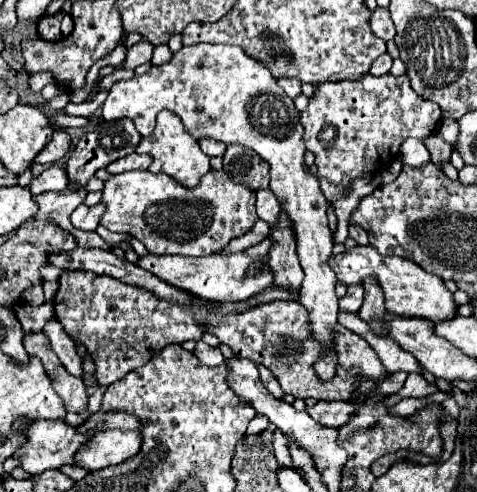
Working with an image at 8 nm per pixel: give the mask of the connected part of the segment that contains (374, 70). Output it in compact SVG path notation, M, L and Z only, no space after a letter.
M383 54L381 58L377 58L377 60L371 64L371 70L369 70L369 72L371 72L373 76L383 76L383 74L387 74L387 72L391 70L391 62L393 62L391 56L389 56L389 54Z

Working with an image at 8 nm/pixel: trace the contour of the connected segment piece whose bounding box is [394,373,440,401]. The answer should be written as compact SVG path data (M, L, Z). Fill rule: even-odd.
M411 373L404 383L402 389L394 396L400 399L404 397L422 398L440 391L434 384L428 383L421 375Z

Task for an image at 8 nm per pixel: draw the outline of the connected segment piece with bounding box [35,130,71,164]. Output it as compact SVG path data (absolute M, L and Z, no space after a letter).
M57 130L53 134L53 140L41 150L41 154L37 154L35 164L53 164L57 160L61 160L71 148L71 138L65 130Z

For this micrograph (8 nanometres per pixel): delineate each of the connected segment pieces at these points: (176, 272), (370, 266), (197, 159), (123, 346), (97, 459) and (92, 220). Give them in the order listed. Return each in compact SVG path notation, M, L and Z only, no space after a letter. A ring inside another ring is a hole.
M267 236L265 240L261 240L259 244L245 248L243 252L235 252L235 254L213 254L213 256L199 256L199 258L191 258L191 256L143 256L139 258L137 266L149 270L151 274L159 276L161 280L187 290L199 298L205 300L219 300L219 302L241 302L241 300L251 300L253 296L259 296L265 288L273 286L273 272L269 268L269 248L275 244L275 240L271 236ZM259 262L261 268L255 274L249 274L251 264Z
M357 244L351 250L329 256L329 266L335 272L337 282L343 282L345 286L363 284L363 280L367 280L367 278L377 280L383 294L385 294L385 308L393 314L425 316L437 324L437 322L453 318L453 312L457 308L453 302L453 294L445 288L445 284L439 276L425 272L413 260L397 258L397 256L381 256L373 246L359 246Z
M161 112L157 116L157 126L155 126L153 134L147 138L141 138L137 152L149 154L153 158L153 164L149 166L151 172L165 172L171 178L175 178L183 188L195 188L201 182L201 178L211 170L209 156L205 156L201 152L197 140L185 132L181 120L177 120L177 116L173 112Z
M63 270L57 282L59 282L59 290L53 300L55 318L63 324L63 330L71 340L81 340L81 344L85 344L85 350L89 352L89 356L93 356L95 362L93 376L101 386L109 386L121 380L127 372L149 362L157 352L161 352L161 348L169 344L181 344L185 340L201 340L205 332L203 326L195 322L193 316L181 306L159 300L149 290L125 284L113 276L99 276L85 270Z
M109 430L99 432L93 438L89 438L81 452L77 454L75 464L93 472L107 468L111 464L125 462L127 458L135 456L141 448L141 436L139 432L123 432L123 430Z
M101 202L95 204L95 206L85 206L85 204L81 204L81 206L77 206L77 208L73 210L73 214L71 214L71 224L73 224L75 228L79 228L79 230L95 230L95 228L99 226L99 218L101 218L103 210L105 210L105 206L103 206Z

